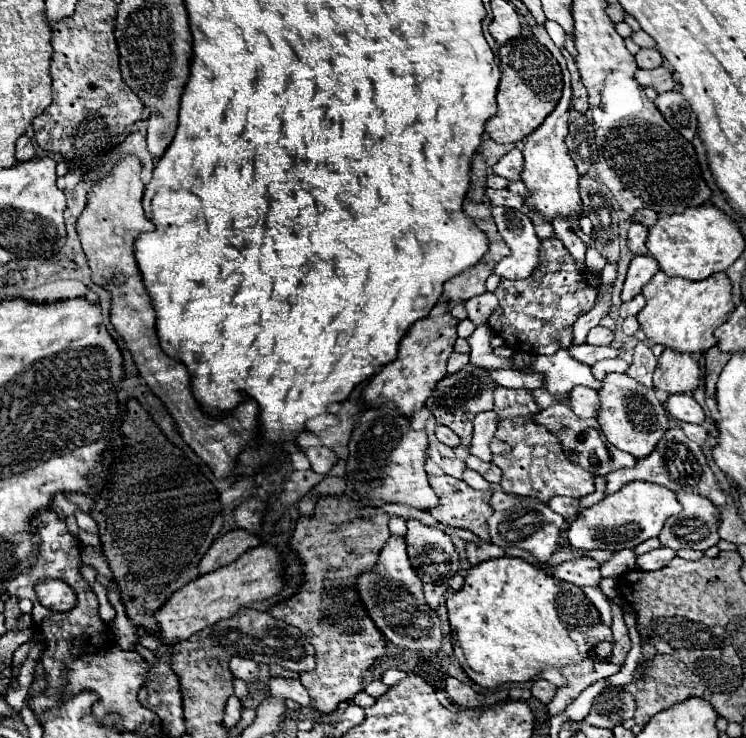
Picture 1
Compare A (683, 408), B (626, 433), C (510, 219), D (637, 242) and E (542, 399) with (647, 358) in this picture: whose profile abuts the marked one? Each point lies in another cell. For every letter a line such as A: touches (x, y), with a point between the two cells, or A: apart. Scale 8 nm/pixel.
A: apart
B: touches (638, 381)
C: apart
D: apart
E: apart

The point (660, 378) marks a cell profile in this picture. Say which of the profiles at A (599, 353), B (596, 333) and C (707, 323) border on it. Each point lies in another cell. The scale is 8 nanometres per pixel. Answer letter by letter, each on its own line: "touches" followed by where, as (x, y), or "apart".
A: apart
B: apart
C: touches (679, 351)

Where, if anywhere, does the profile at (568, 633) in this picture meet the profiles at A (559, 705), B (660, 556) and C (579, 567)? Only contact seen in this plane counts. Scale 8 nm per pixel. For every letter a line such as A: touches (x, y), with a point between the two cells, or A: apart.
A: touches (575, 662)
B: apart
C: touches (566, 581)

